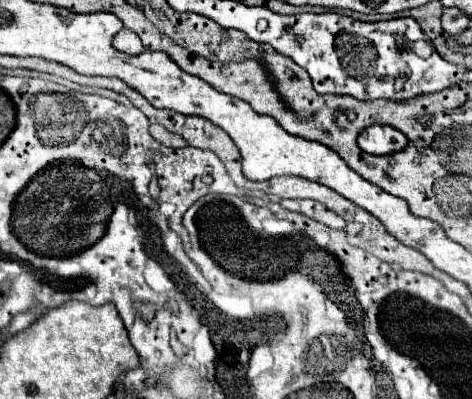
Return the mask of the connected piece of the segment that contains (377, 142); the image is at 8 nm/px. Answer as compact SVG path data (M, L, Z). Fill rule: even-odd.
M372 124L364 128L356 142L368 154L394 154L408 144L400 130L382 124Z

